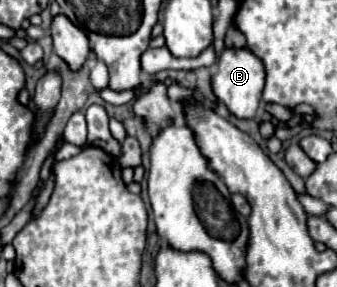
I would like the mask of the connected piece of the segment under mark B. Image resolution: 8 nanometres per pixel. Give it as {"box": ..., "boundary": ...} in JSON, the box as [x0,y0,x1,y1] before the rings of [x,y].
{"box":[211,47,265,119],"boundary":[[[247,47],[243,49],[223,49],[217,61],[217,73],[211,79],[215,97],[239,119],[251,119],[257,115],[261,105],[261,91],[265,85],[265,65],[263,61],[251,53]]]}

